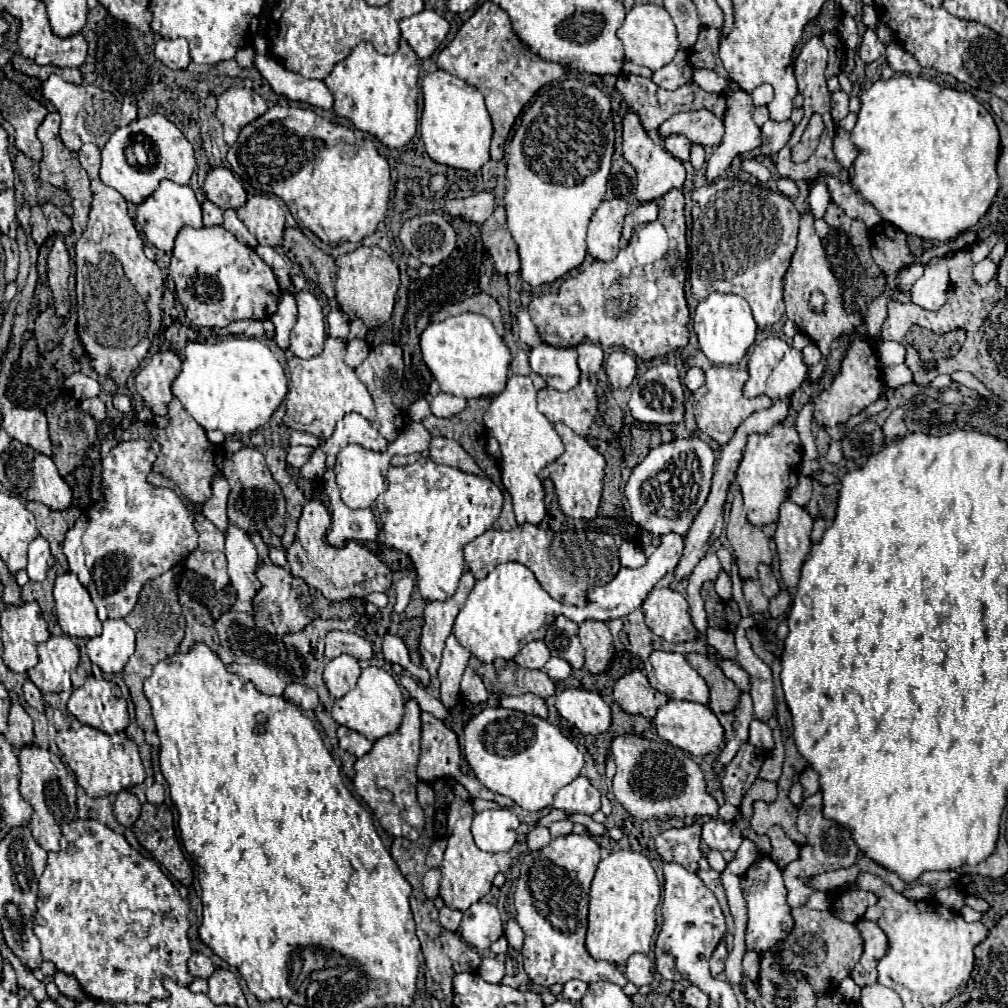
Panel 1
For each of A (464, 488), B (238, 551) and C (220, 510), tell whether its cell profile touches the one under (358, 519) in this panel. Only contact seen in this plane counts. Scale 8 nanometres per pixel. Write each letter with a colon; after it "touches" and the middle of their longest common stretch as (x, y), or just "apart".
A: touches (378, 522)
B: apart
C: apart

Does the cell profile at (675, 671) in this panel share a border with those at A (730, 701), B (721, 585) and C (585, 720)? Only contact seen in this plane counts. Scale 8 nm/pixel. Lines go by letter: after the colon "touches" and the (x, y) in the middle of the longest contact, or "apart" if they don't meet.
A: touches (701, 676)
B: apart
C: apart

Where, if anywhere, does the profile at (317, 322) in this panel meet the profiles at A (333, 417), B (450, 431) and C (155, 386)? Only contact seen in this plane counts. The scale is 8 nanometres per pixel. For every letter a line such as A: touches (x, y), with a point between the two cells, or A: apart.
A: touches (315, 355)
B: apart
C: apart

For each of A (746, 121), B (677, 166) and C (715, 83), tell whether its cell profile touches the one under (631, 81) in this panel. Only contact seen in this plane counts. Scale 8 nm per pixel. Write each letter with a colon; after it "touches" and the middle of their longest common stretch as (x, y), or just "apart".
A: touches (725, 106)
B: touches (639, 119)
C: touches (705, 89)

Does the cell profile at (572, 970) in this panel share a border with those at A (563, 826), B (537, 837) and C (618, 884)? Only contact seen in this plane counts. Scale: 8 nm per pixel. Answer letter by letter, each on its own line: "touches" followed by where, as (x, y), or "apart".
A: touches (561, 836)
B: touches (542, 848)
C: touches (587, 925)

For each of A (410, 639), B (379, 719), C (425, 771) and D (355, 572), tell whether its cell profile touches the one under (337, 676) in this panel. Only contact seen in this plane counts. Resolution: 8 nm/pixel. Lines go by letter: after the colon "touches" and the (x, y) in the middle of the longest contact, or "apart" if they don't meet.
A: apart
B: touches (352, 688)
C: apart
D: apart

